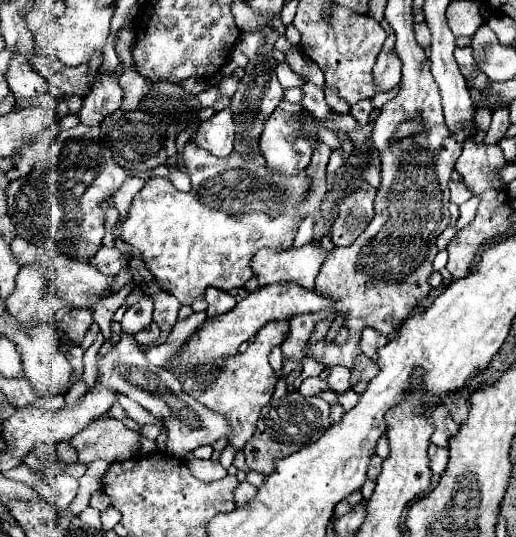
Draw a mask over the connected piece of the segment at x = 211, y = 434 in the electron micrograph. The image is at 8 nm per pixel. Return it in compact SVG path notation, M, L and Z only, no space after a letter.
M141 297L129 311L125 313L121 325L121 341L113 345L113 349L97 359L99 371L97 371L97 381L103 387L109 387L113 391L119 391L121 395L127 395L129 399L137 401L141 407L145 407L151 415L161 419L165 427L169 429L169 439L167 439L167 453L173 457L185 457L185 453L191 453L193 449L201 445L213 445L215 439L229 437L231 427L227 419L221 419L221 415L213 415L213 411L201 407L191 395L181 391L181 381L175 377L173 371L163 369L163 367L153 367L147 363L145 355L139 351L135 343L135 333L141 331L143 327L149 327L153 315L153 301L151 297Z

